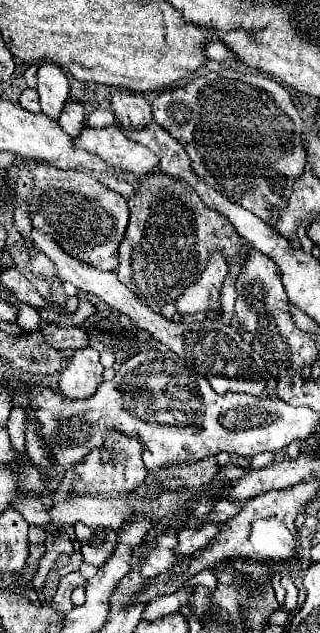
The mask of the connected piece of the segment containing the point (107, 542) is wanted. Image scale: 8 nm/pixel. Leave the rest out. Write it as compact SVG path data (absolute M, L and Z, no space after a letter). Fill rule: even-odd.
M83 523L75 525L75 537L81 543L81 553L83 561L91 563L95 567L105 565L107 557L115 551L115 541L117 533L111 529L91 529Z

